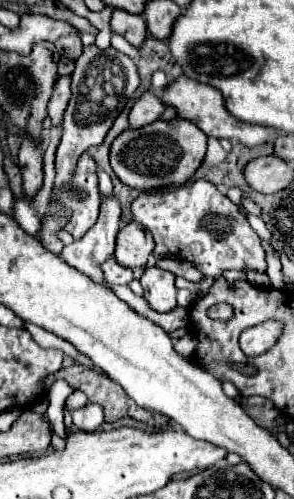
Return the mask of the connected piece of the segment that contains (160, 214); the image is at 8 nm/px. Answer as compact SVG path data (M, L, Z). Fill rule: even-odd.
M198 179L188 185L180 185L174 191L140 193L132 203L132 219L152 233L156 243L154 255L190 261L206 277L220 277L222 271L226 269L266 271L266 251L262 247L258 233L248 225L248 219L240 213L240 207L234 205L226 195L218 193L218 189L204 179Z

